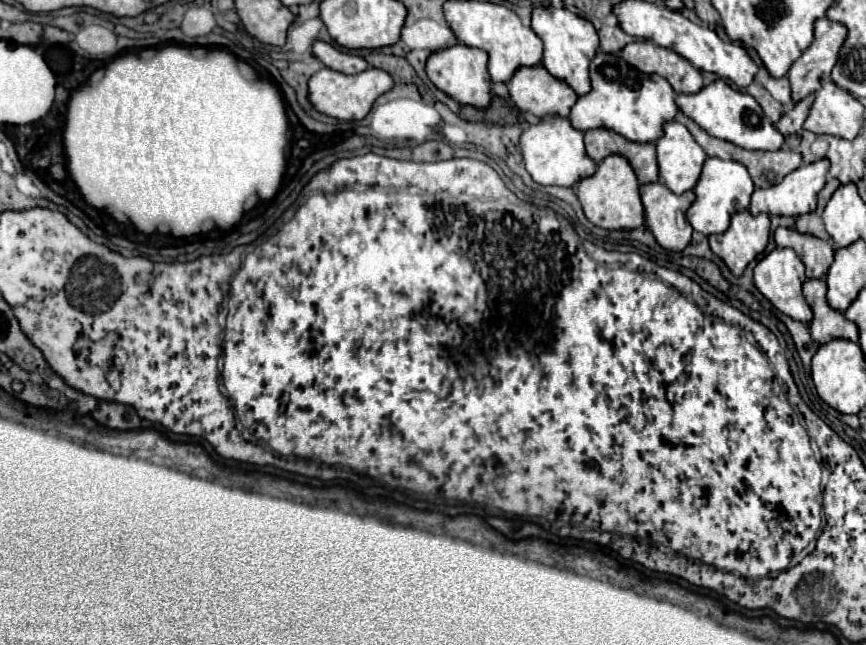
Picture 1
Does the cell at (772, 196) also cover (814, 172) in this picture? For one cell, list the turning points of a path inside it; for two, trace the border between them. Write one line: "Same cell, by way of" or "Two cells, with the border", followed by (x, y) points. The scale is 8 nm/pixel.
Same cell, by way of (779, 194)

